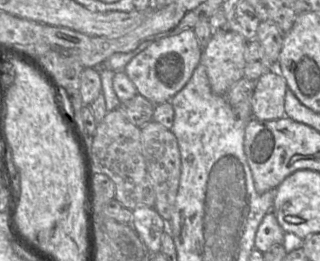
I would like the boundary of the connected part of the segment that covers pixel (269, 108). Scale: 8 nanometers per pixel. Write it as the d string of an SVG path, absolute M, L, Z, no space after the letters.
M272 68L262 75L251 94L252 115L258 120L276 120L286 116L285 95L288 86L278 70Z

